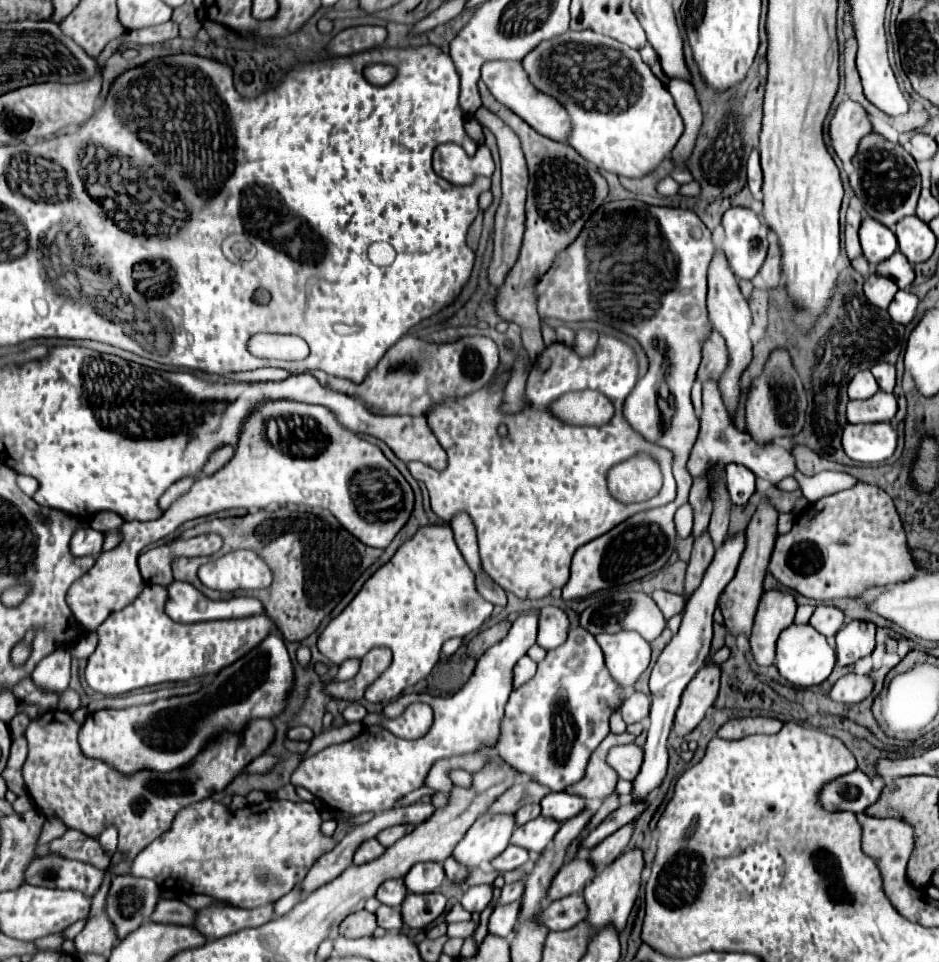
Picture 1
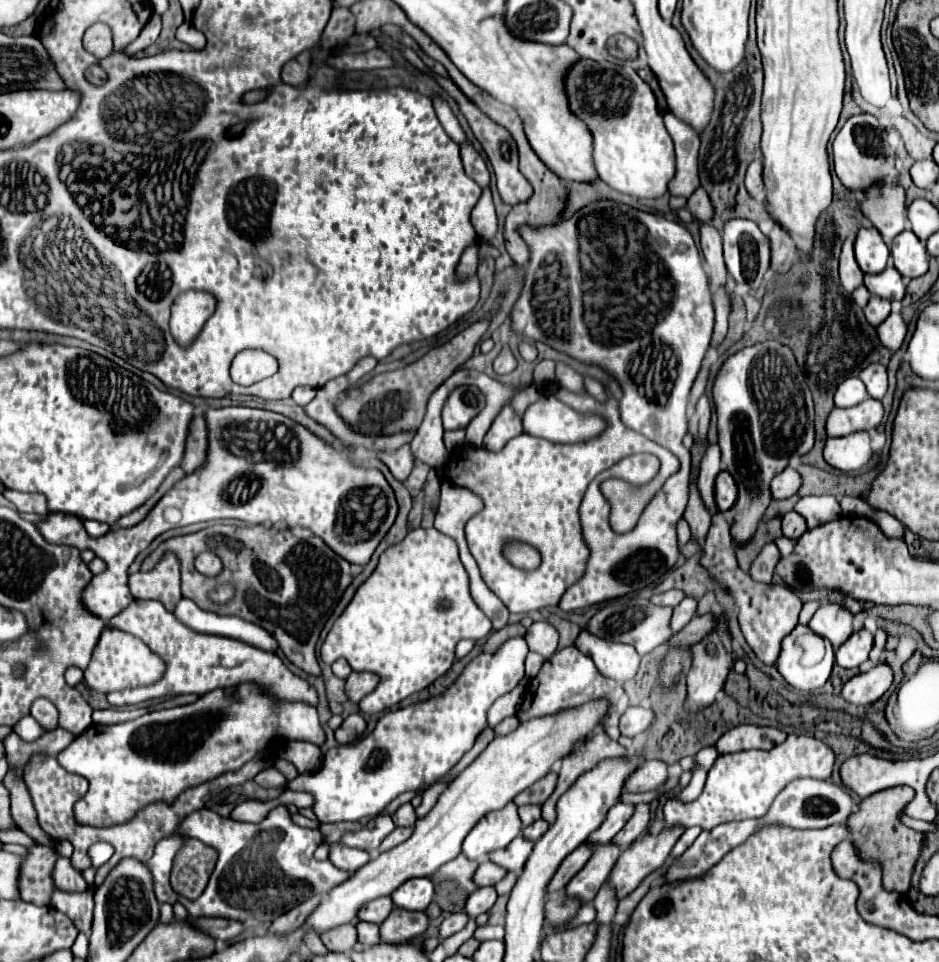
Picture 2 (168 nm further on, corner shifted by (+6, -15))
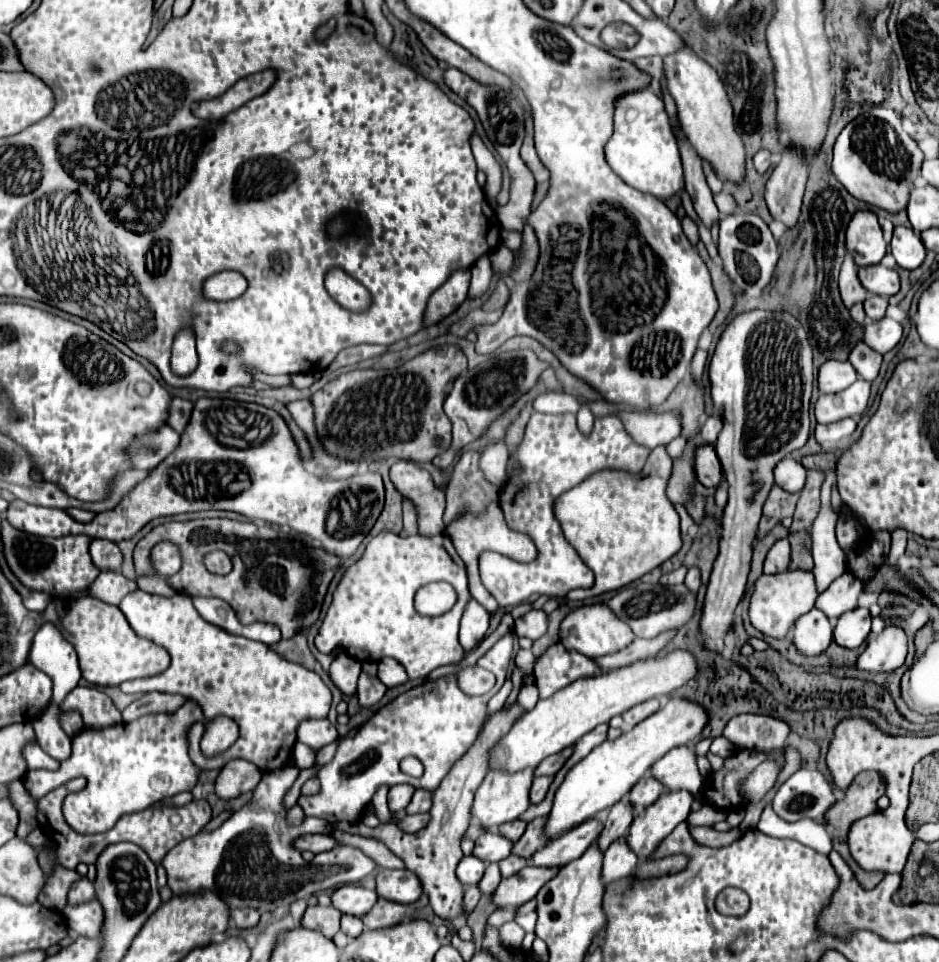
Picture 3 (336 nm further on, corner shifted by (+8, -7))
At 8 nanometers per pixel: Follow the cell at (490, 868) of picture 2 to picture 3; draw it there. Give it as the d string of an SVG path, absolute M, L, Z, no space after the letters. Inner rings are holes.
M475 855L463 857L457 867L457 877L463 885L477 885L481 881L485 869L487 869L487 863L481 861L479 857L475 857Z

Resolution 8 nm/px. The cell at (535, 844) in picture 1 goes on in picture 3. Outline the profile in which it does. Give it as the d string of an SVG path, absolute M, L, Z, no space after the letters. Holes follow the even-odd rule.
M491 831L491 833L483 833L475 841L473 855L479 857L479 859L483 859L483 861L493 863L493 861L507 859L511 855L511 849L513 849L513 841L509 841L507 837L503 837L497 831Z

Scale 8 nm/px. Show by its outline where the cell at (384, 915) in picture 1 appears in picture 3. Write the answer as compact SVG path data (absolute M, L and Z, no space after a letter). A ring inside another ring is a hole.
M343 915L341 931L355 939L355 937L359 937L363 933L363 921L359 917L353 917L353 915Z

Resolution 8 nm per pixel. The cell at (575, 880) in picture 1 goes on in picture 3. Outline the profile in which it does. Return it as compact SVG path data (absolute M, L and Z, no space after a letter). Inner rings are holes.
M619 801L615 807L609 809L609 815L607 815L607 821L605 821L607 827L603 829L603 835L599 835L597 847L601 851L605 851L613 841L625 837L629 827L631 827L631 821L633 821L631 807L627 807L627 803L623 803L623 801Z

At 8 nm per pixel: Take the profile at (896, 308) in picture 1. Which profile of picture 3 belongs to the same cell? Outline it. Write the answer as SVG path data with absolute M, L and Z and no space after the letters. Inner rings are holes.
M883 317L879 321L873 321L871 325L865 325L863 341L871 349L875 349L881 355L885 355L887 351L891 351L901 341L901 335L903 335L901 323L893 321L891 317Z

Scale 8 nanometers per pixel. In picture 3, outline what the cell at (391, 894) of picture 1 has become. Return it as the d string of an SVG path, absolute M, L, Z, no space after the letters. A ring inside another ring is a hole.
M343 885L333 893L331 899L333 907L339 909L341 913L363 917L367 911L371 911L379 895L375 895L375 891L365 889L361 885Z

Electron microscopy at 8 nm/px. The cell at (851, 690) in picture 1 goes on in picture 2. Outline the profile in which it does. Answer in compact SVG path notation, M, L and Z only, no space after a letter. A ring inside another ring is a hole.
M879 663L873 669L869 669L867 673L859 673L855 677L851 677L841 695L857 705L863 703L873 703L877 701L893 683L893 669L887 663Z

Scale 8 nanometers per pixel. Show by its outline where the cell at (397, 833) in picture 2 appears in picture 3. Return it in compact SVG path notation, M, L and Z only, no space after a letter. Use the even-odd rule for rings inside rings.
M427 813L421 815L405 815L403 819L399 819L397 827L405 833L417 833L419 829L423 829L427 825Z

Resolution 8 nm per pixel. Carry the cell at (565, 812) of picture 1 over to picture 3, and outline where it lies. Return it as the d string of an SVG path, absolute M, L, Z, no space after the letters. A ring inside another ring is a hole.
M517 819L515 823L505 823L505 827L501 827L501 835L507 835L511 841L517 841L523 833L525 833L527 823L523 819Z

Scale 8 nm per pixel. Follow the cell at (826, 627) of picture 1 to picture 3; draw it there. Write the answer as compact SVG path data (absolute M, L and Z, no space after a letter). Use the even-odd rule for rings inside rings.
M843 573L817 597L815 609L823 611L831 625L835 625L843 613L853 611L857 607L857 597L861 595L861 591L863 583L851 573Z

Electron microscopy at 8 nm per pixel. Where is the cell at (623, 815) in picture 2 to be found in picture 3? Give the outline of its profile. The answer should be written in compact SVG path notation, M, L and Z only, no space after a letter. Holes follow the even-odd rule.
M595 817L587 819L585 823L575 827L575 831L567 831L567 835L555 839L551 847L543 847L541 851L537 851L533 855L533 863L543 867L553 867L553 863L561 863L563 867L565 863L579 859L587 851L587 847L599 837L601 831L603 831L603 821Z

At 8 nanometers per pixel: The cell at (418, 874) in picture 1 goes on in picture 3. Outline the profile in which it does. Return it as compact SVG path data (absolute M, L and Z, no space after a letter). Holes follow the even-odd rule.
M383 869L377 875L377 895L395 903L415 903L421 897L421 879L409 869Z

